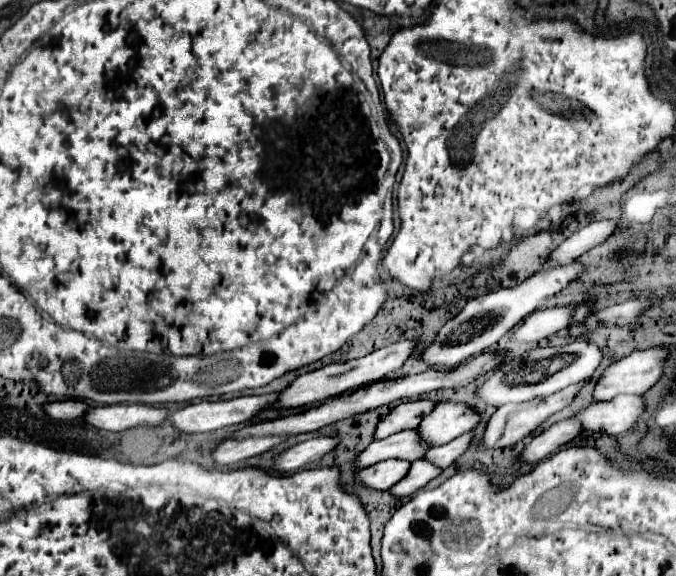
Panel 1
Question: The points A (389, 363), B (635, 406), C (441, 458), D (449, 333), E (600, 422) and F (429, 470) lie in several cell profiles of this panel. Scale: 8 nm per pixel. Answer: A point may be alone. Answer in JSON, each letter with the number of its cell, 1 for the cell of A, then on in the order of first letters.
{"A":1,"B":2,"C":3,"D":4,"E":2,"F":5}

